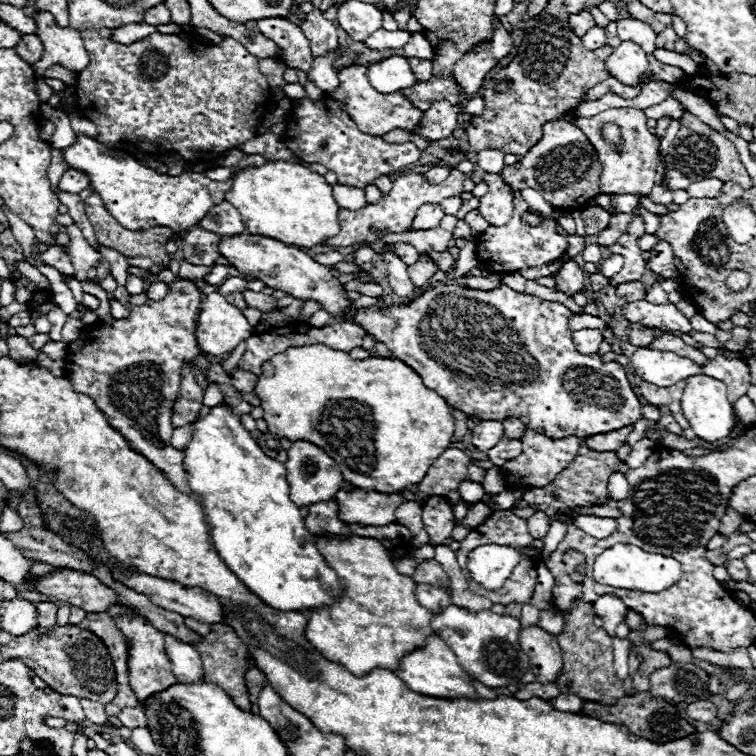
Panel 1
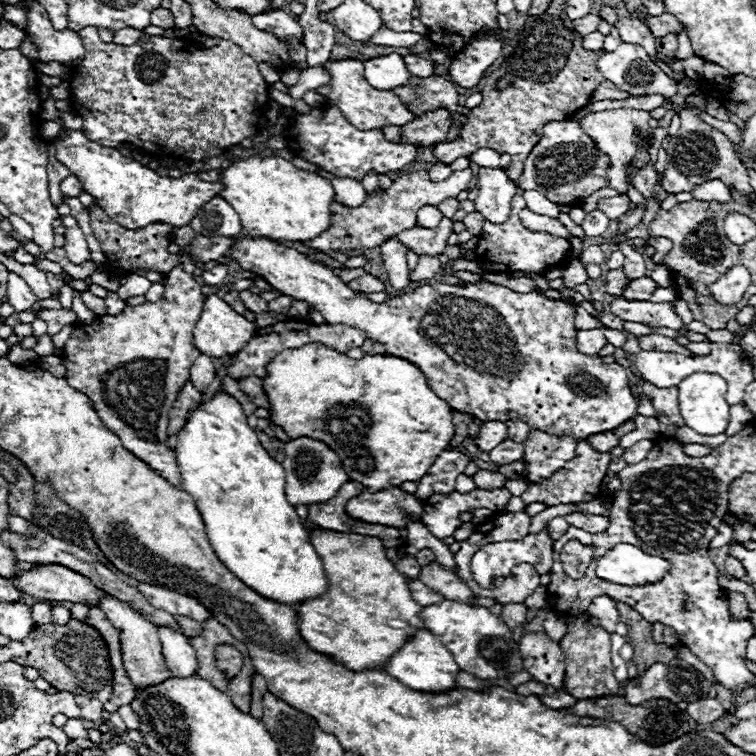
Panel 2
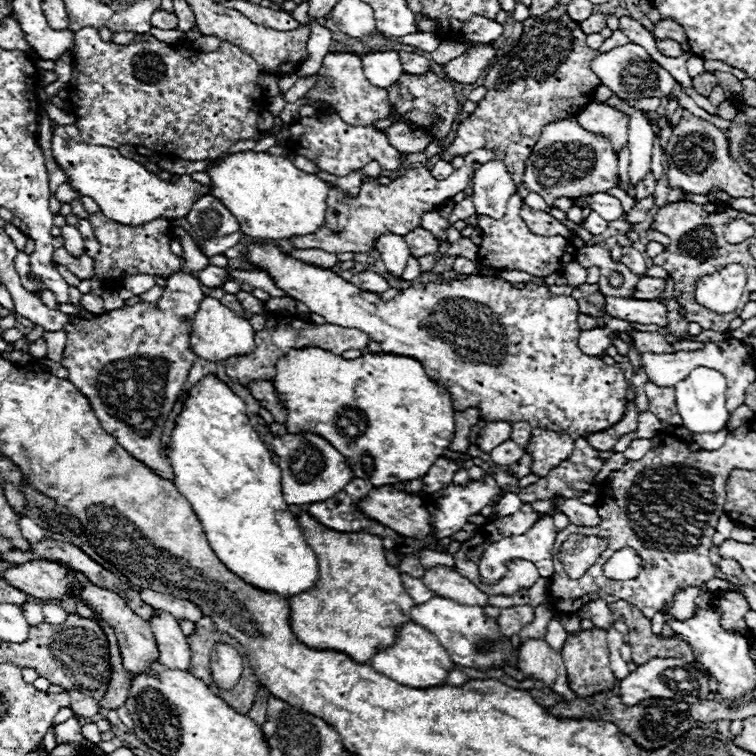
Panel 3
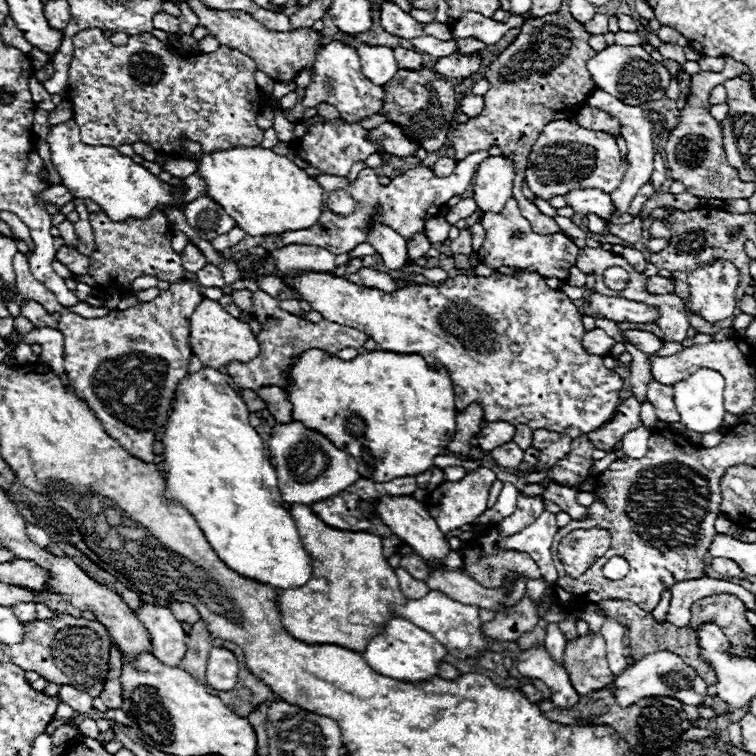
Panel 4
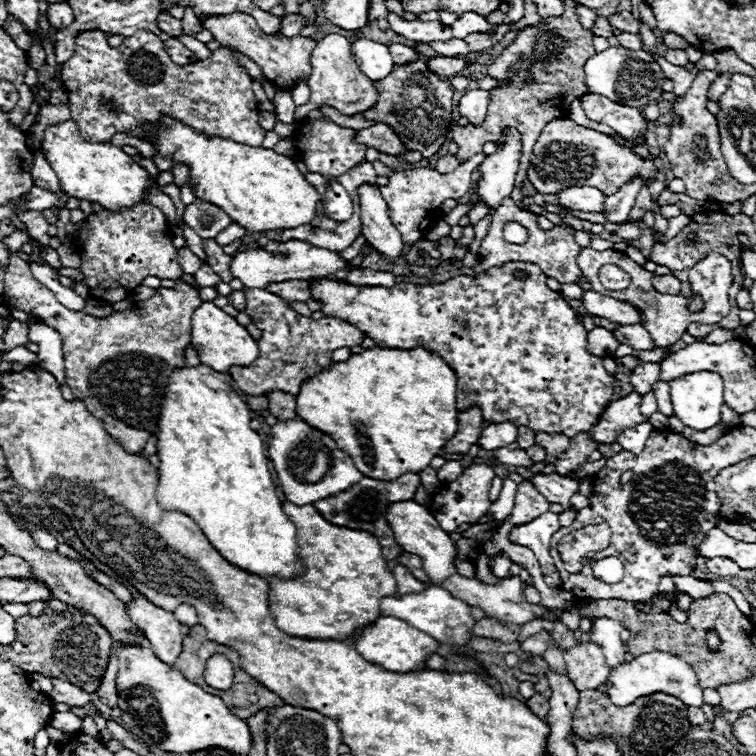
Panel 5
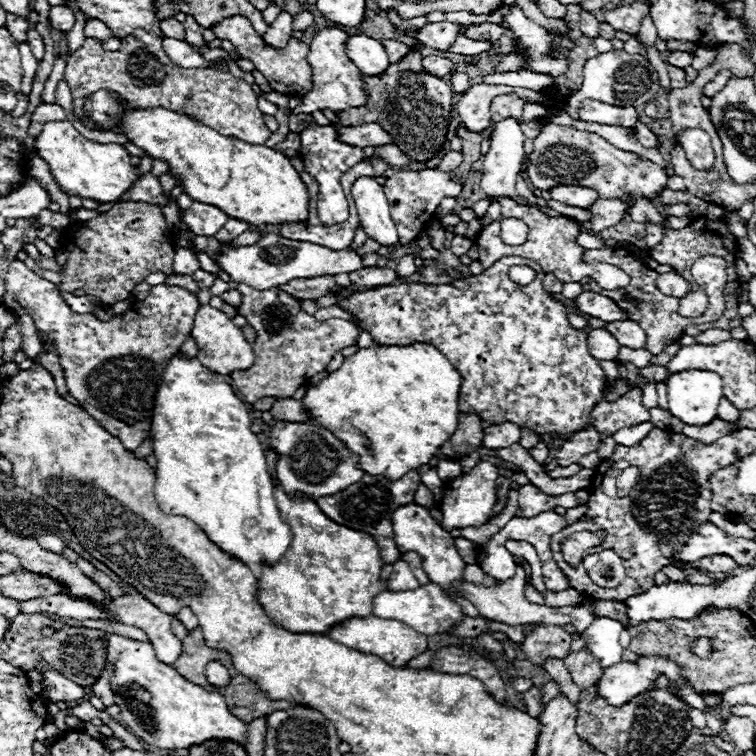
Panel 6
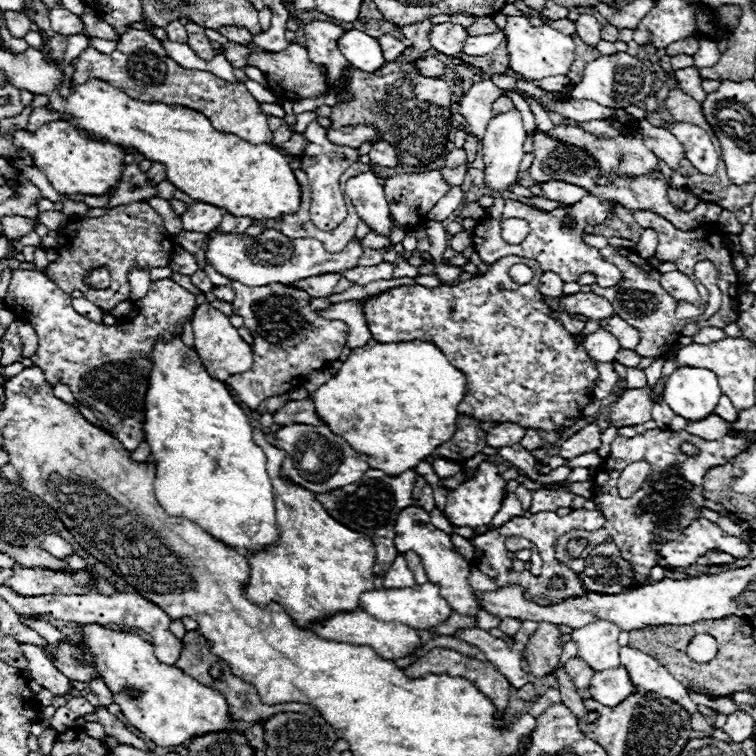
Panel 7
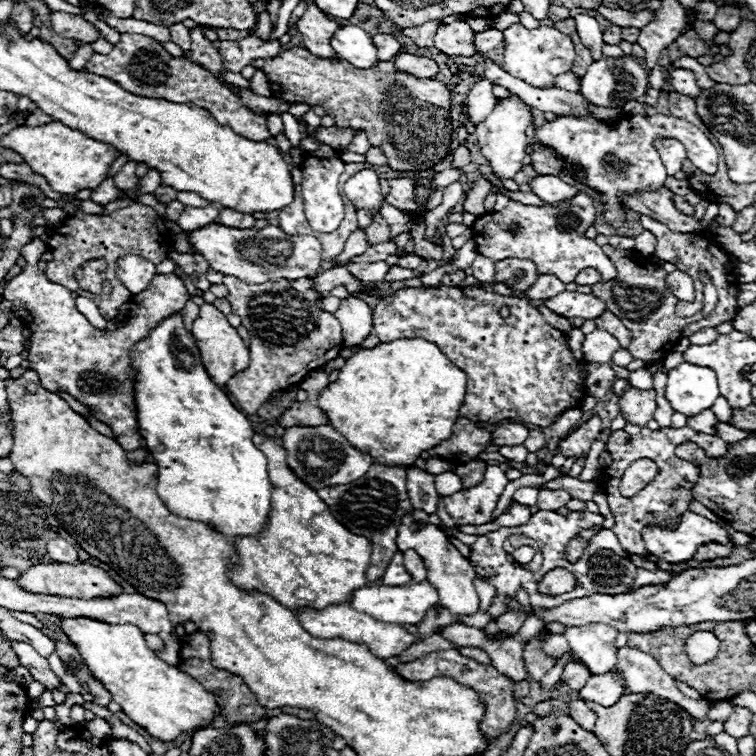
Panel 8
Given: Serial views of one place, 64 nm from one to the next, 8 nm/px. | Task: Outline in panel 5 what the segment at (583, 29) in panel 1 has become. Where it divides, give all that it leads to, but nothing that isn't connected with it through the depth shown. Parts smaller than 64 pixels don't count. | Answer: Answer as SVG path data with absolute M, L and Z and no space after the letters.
M598 16L596 18L596 22L594 22L594 28L592 28L592 34L594 36L612 36L612 26L610 26L610 22L608 22L608 18L606 16Z

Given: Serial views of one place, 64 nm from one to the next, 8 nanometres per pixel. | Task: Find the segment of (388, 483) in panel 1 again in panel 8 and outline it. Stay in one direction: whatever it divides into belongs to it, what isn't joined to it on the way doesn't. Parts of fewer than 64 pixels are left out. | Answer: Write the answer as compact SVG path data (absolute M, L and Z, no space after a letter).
M412 338L356 350L342 366L338 382L330 382L318 394L318 402L324 414L328 414L330 426L340 430L340 434L344 434L358 450L368 450L374 464L408 468L414 466L424 450L430 450L452 436L452 426L458 420L464 396L466 372L454 366L434 342Z

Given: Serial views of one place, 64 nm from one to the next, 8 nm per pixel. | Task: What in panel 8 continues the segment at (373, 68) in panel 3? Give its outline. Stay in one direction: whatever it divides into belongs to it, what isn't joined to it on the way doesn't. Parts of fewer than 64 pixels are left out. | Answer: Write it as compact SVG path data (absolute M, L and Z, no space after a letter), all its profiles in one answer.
M340 26L332 38L332 48L356 68L372 68L380 60L372 36L358 26Z

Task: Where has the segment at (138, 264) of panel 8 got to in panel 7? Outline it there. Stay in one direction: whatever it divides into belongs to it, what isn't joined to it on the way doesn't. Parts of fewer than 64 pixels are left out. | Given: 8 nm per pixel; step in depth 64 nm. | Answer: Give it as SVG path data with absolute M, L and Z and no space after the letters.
M134 270L130 274L130 298L138 300L142 298L150 288L150 278L148 278L148 270Z

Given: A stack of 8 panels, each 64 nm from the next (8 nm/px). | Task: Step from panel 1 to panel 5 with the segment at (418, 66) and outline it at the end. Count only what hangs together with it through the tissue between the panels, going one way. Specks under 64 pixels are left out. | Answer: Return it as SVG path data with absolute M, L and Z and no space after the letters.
M392 44L392 46L390 46L390 52L392 52L392 60L394 60L396 64L414 62L414 60L420 58L414 48L408 48L408 46L402 46L402 44Z

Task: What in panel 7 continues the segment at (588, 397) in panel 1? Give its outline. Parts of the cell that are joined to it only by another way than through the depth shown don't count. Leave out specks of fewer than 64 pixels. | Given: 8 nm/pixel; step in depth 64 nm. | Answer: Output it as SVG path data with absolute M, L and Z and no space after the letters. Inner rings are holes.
M500 258L500 262L494 262L486 274L454 286L398 286L368 300L358 300L358 304L364 308L368 330L376 342L432 342L460 372L466 374L466 390L460 402L460 414L480 418L480 422L514 422L532 430L556 432L564 426L564 420L584 418L584 408L594 400L594 382L598 380L598 370L596 362L584 350L584 336L570 334L560 320L552 318L554 310L546 304L538 290L542 274L544 272L536 260ZM518 262L534 270L530 284L520 286L510 280L508 270Z

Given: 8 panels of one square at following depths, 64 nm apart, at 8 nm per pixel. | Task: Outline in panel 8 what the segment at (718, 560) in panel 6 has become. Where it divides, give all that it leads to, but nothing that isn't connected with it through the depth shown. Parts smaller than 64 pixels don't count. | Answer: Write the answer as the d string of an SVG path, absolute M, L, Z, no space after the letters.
M704 544L698 548L698 552L694 554L694 560L704 562L704 560L716 560L716 558L728 558L732 554L730 548L722 546L722 544Z

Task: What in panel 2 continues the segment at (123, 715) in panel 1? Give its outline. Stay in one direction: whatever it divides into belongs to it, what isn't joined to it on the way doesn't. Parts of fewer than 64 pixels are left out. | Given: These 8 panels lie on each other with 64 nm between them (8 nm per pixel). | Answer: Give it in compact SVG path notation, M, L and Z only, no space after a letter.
M120 706L117 712L120 715L120 718L124 720L124 724L126 724L128 730L136 730L136 728L140 728L140 716L138 716L130 706Z

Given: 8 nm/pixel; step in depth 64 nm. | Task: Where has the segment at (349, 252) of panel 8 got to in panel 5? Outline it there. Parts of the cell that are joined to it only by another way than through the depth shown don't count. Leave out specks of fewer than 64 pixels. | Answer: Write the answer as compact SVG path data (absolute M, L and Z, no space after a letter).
M290 240L290 242L270 242L260 250L246 250L238 252L232 258L232 274L238 278L246 288L266 288L268 282L284 282L284 280L308 280L308 278L322 278L332 276L340 268L346 268L348 262L340 260L336 252L326 248L318 248L306 242Z

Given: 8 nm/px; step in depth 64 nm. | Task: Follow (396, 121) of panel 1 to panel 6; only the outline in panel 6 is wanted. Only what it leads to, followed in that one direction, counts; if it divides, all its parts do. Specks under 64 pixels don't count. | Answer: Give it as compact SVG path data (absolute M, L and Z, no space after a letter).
M322 28L314 34L310 42L308 62L312 66L312 90L304 96L304 100L292 110L294 116L298 114L312 114L314 110L348 110L356 106L364 106L368 102L368 90L362 82L362 72L354 66L354 62L346 56L346 44L348 34L340 28Z

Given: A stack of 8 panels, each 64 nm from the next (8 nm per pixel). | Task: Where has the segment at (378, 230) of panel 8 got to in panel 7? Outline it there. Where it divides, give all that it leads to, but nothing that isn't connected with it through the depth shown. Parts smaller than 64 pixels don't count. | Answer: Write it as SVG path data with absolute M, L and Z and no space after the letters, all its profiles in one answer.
M368 232L366 234L366 238L362 240L362 246L364 246L364 250L380 250L380 248L384 248L384 246L390 246L392 242L388 242L388 238L386 236L376 236L376 234L372 234L372 232Z

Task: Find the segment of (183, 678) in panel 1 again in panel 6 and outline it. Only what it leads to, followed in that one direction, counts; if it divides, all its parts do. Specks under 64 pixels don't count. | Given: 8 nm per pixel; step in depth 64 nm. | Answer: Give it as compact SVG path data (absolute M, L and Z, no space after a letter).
M122 596L114 600L114 612L124 624L132 624L146 632L160 662L174 664L182 654L182 642L172 632L172 616L158 610L144 596Z

